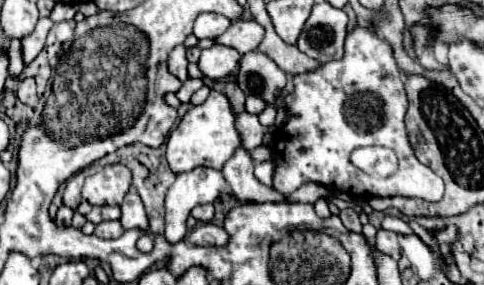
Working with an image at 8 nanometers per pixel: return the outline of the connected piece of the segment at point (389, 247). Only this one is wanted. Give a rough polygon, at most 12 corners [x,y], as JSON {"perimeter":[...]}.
{"perimeter":[[377,231],[377,249],[401,259],[397,233]]}

